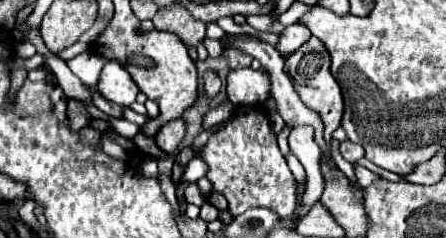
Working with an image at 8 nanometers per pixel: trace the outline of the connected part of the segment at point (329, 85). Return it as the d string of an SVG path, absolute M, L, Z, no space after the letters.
M313 35L295 51L291 57L285 61L287 75L291 75L295 89L301 97L301 101L315 113L321 115L323 125L325 125L325 139L327 139L327 165L335 165L333 155L331 155L331 133L339 127L341 117L343 117L343 95L339 83L335 83L335 77L331 75L331 57L327 55L327 49L319 39Z

